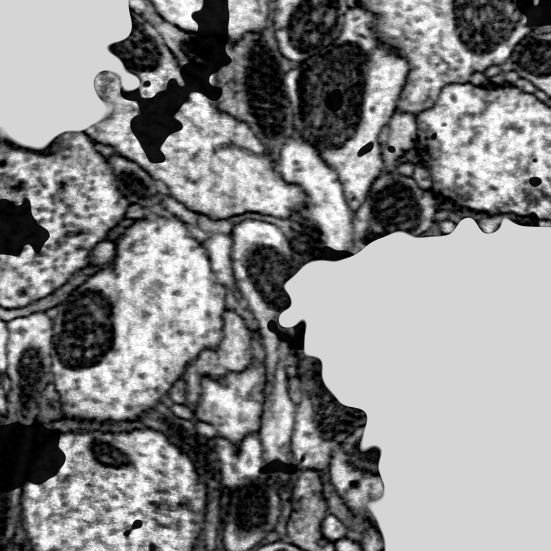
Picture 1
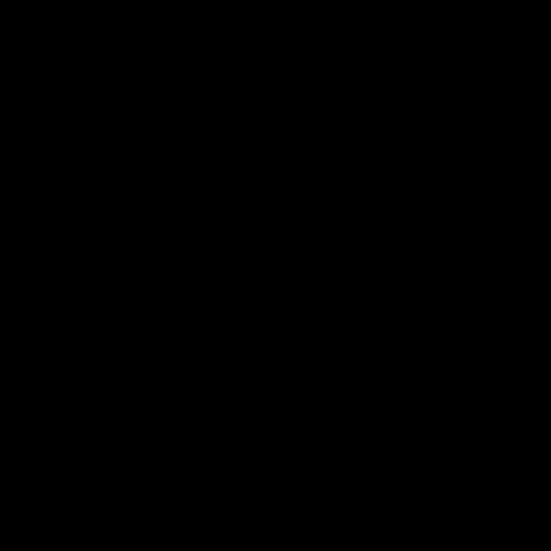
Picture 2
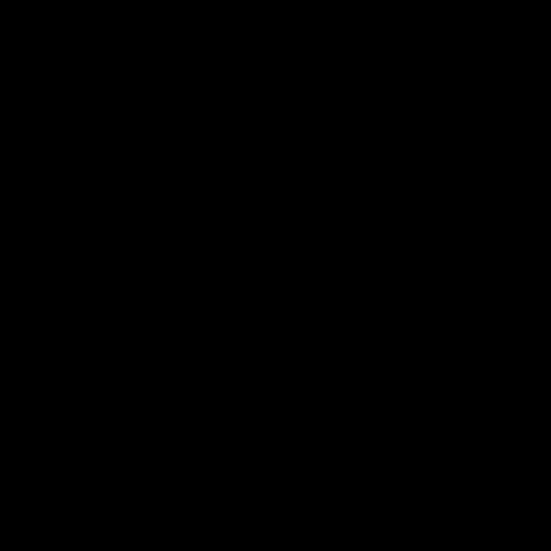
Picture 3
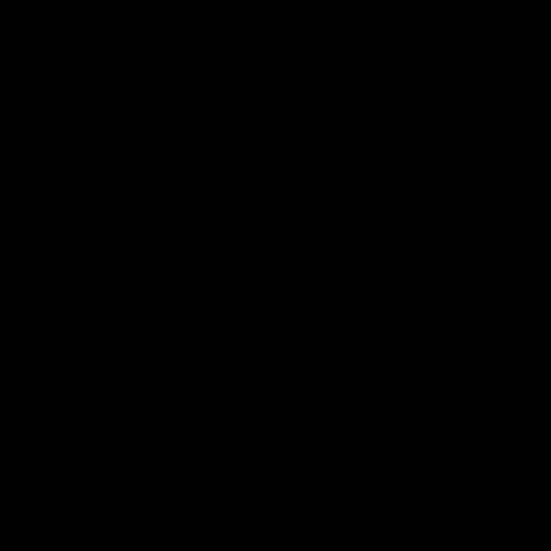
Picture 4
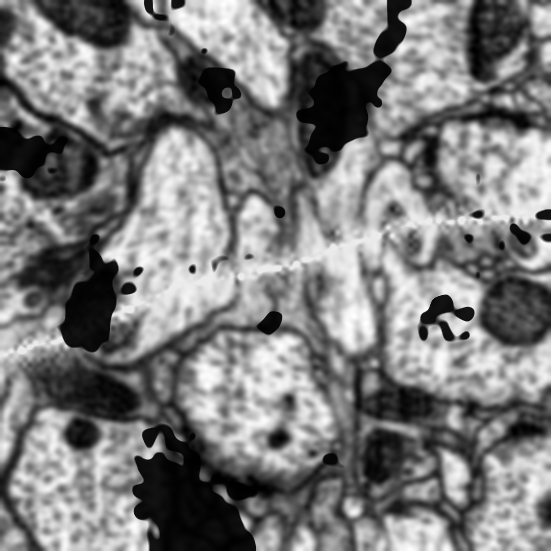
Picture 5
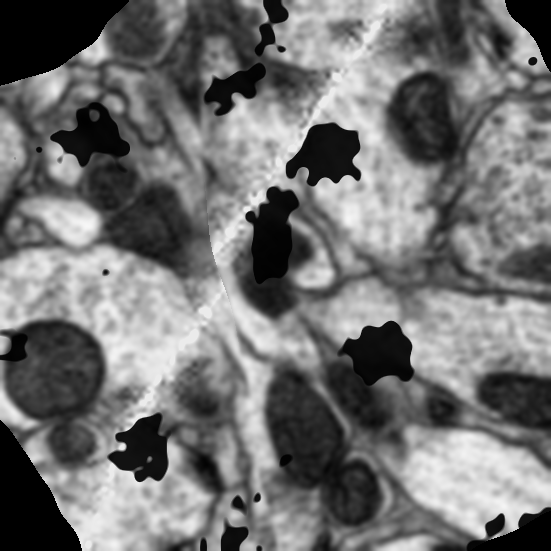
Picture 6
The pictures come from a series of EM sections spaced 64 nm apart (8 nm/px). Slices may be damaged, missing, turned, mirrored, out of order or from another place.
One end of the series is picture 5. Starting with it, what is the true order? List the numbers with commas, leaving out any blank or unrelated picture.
5, 6, 1

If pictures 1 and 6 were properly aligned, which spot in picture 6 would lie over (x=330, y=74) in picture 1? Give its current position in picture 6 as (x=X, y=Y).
(x=314, y=451)

